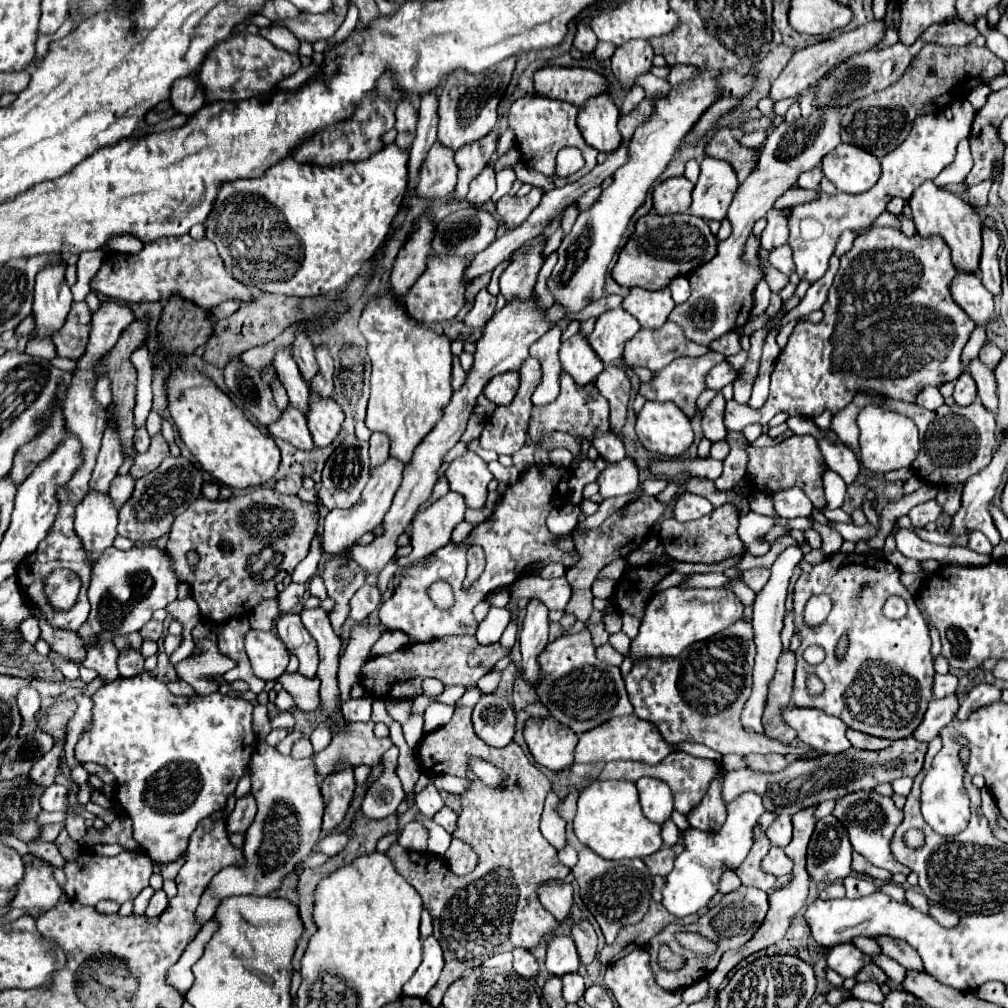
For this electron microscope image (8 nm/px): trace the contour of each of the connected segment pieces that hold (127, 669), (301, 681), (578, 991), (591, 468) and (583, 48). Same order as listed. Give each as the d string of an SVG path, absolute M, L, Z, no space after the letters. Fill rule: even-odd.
M120 650L118 654L118 672L122 678L130 678L134 674L142 674L144 672L144 656L140 650Z
M284 672L278 680L280 680L280 684L284 686L284 690L292 694L294 704L296 704L300 710L312 712L312 710L318 708L318 704L320 704L320 694L318 694L320 680L318 680L318 678L304 678L304 676L298 674L298 672L294 672L294 674Z
M570 972L570 974L562 976L562 982L564 982L564 1000L566 1002L578 1002L578 998L586 990L582 976L578 972Z
M598 458L596 462L594 460L584 460L572 474L570 478L570 502L572 504L580 504L582 502L582 488L588 484L588 482L594 482L596 476L600 474L600 470L604 468L604 460Z
M584 22L578 24L578 32L576 32L576 38L574 38L574 46L580 50L580 52L594 52L596 48L596 34L592 32L592 28Z

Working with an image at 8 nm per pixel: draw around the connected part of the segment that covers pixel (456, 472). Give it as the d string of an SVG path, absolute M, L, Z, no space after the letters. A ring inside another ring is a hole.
M466 452L460 458L452 460L446 478L450 484L450 490L460 492L466 500L466 506L470 508L482 508L486 502L488 494L488 482L494 478L492 472L488 470L488 464L476 454L476 452Z

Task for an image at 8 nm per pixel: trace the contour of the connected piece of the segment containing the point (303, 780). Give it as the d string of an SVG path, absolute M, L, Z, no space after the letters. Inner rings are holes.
M260 744L252 756L250 780L258 812L252 828L248 830L242 850L248 862L240 868L224 868L210 880L196 910L196 916L202 924L214 916L220 902L228 896L268 896L272 890L280 888L282 880L292 872L298 862L310 856L314 844L320 838L324 804L316 772L312 770L312 758L294 760L292 756L282 756L276 748L268 744Z

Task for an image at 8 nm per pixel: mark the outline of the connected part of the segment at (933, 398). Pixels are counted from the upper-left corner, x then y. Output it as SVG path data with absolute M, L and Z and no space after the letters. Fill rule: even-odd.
M924 388L924 392L920 392L918 396L918 404L924 406L926 410L936 410L944 404L944 398L938 388Z

